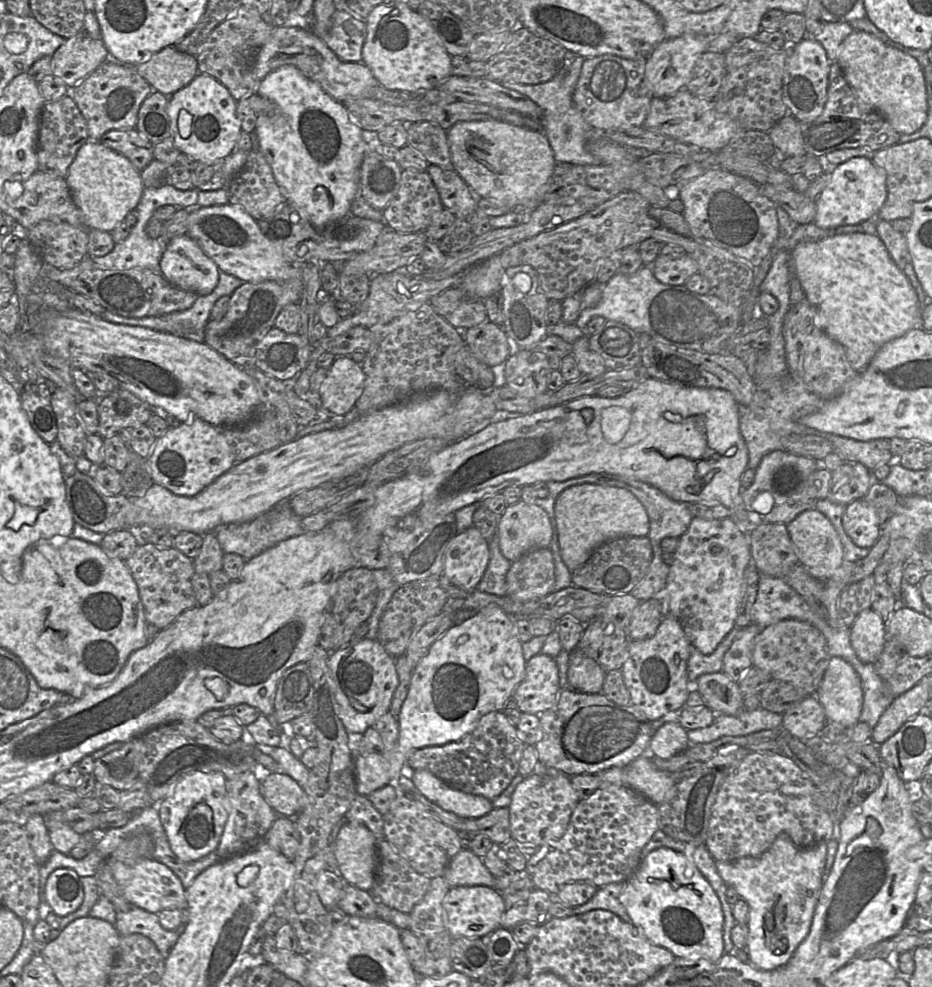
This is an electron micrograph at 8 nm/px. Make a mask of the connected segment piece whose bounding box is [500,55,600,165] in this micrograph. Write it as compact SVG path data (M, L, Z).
M577 55L573 60L565 61L565 65L555 77L539 84L520 84L512 81L500 83L508 89L526 95L541 108L543 132L553 150L556 163L600 165L600 161L587 149L587 142L591 139L593 128L584 119L573 101L573 93L584 60L585 57Z

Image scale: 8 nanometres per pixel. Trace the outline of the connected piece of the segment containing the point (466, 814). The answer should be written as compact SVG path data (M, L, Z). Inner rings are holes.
M414 770L412 781L428 800L462 818L480 818L494 808L488 798L455 789L428 770Z

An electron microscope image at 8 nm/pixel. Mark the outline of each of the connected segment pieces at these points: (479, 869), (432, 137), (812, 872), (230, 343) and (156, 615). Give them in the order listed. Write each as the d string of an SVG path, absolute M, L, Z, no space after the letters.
M462 848L449 862L442 875L450 887L483 885L495 889L495 877L483 863L483 859L474 854L471 849Z
M419 121L407 124L407 145L416 149L429 163L445 170L453 170L447 130L439 125Z
M781 833L770 848L758 857L734 861L715 861L717 870L728 887L734 888L749 905L748 962L760 970L774 970L787 964L800 943L809 934L814 911L824 883L827 842L809 848L797 847L786 833Z
M301 276L284 282L244 282L231 295L225 316L219 321L209 320L203 342L239 367L255 367L257 343L274 326L278 314L286 305L299 302L301 291Z
M151 543L139 545L125 561L138 587L145 618L164 629L184 611L197 606L192 588L193 560L176 548L159 548Z

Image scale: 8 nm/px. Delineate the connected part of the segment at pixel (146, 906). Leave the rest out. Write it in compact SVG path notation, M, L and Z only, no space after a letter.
M142 859L133 865L113 863L113 876L127 901L151 913L164 909L185 909L185 888L180 879L166 865L154 859Z

